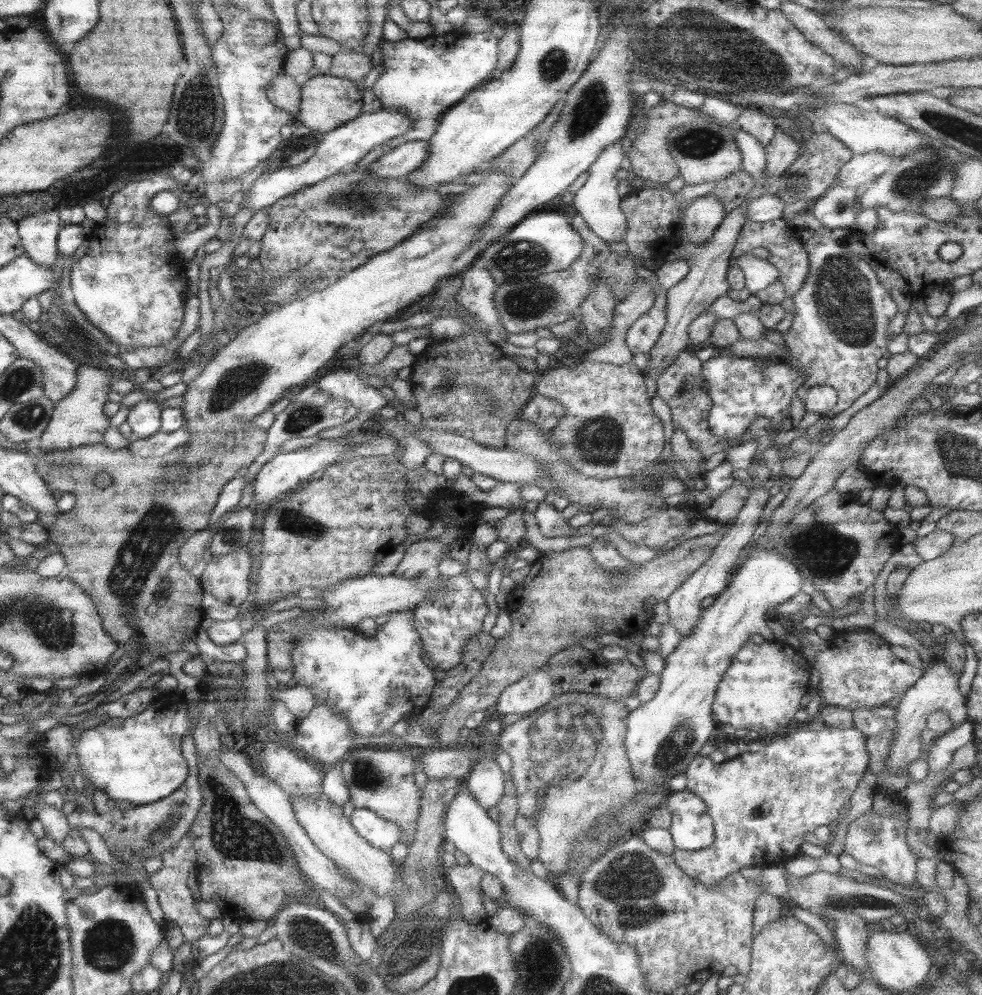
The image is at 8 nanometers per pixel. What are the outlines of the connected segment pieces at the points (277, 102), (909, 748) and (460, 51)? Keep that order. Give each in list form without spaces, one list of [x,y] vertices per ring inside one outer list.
[[[282,68],[275,77],[271,78],[265,93],[272,105],[291,113],[295,117],[299,110],[300,90],[301,87],[295,79],[285,73]]]
[[[933,663],[924,667],[919,679],[899,698],[899,704],[894,708],[894,742],[889,748],[889,759],[883,771],[888,775],[903,774],[907,766],[915,761],[922,761],[923,744],[917,741],[919,731],[925,728],[925,720],[931,712],[943,712],[951,720],[955,728],[966,722],[966,707],[964,697],[958,692],[958,674],[949,669],[945,663]]]
[[[457,31],[431,34],[418,40],[383,41],[380,48],[383,68],[368,91],[385,109],[399,109],[405,113],[411,124],[423,119],[438,121],[446,109],[483,85],[495,72],[497,40],[487,31],[466,34]]]

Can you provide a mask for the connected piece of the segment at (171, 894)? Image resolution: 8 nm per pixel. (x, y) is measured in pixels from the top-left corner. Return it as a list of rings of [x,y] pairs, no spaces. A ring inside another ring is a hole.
[[[183,834],[183,837],[175,845],[163,851],[161,853],[161,866],[153,874],[148,875],[147,880],[149,880],[149,886],[157,894],[157,900],[159,908],[163,912],[164,922],[168,921],[175,924],[182,934],[182,942],[191,944],[200,936],[207,936],[209,920],[201,917],[195,910],[193,899],[191,898],[192,892],[185,882],[187,880],[187,874],[189,874],[189,868],[195,867],[196,862],[195,853],[189,840],[190,834]]]

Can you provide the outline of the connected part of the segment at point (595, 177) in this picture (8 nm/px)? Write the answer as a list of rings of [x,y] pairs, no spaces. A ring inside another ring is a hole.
[[[620,141],[605,146],[603,152],[599,152],[597,159],[587,167],[587,179],[574,192],[572,199],[577,216],[584,220],[591,237],[599,244],[620,242],[626,232],[626,219],[620,210],[620,202],[623,198],[620,198],[617,194],[617,178],[615,177],[615,171],[619,168],[619,163],[623,158]]]

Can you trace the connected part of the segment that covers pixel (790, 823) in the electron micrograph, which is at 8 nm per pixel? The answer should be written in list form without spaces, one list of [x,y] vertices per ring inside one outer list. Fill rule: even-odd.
[[[824,725],[822,730],[802,729],[797,730],[797,732],[791,732],[791,734],[785,734],[785,736],[781,736],[781,738],[775,738],[773,742],[765,744],[758,752],[741,753],[731,761],[724,761],[722,764],[713,764],[708,756],[700,756],[697,753],[691,760],[691,763],[686,765],[684,770],[684,775],[686,776],[686,785],[684,789],[693,792],[695,796],[699,796],[703,804],[705,804],[707,815],[712,821],[712,832],[714,837],[711,844],[707,845],[707,848],[701,851],[687,852],[674,849],[670,854],[671,858],[673,858],[673,862],[675,862],[687,876],[693,878],[693,880],[703,885],[713,886],[728,874],[738,872],[745,867],[755,865],[763,867],[765,865],[784,864],[789,859],[799,856],[799,854],[802,854],[800,848],[801,844],[805,842],[805,833],[811,833],[819,826],[828,826],[833,819],[837,818],[842,806],[844,804],[849,804],[849,796],[851,796],[853,790],[855,790],[865,770],[868,769],[868,755],[864,746],[865,741],[865,734],[854,728],[837,729]]]

